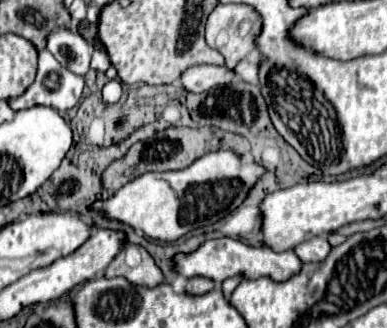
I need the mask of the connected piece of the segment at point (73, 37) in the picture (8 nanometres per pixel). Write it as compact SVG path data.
M57 28L49 34L47 50L73 74L77 76L87 74L93 54L93 44L89 44L81 34L65 28Z

